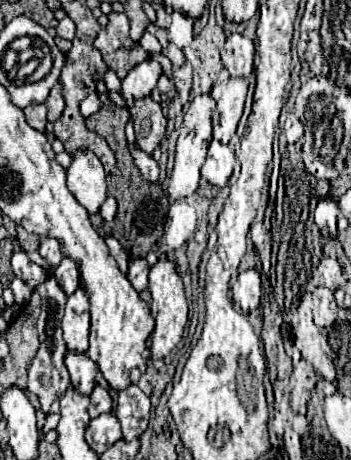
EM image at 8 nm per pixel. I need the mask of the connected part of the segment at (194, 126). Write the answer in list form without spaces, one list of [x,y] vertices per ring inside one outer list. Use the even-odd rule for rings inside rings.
[[[199,95],[191,101],[191,105],[183,117],[177,147],[175,147],[175,163],[173,163],[173,171],[171,171],[171,179],[169,179],[169,187],[167,187],[171,199],[185,199],[185,197],[193,195],[199,187],[199,169],[205,161],[207,147],[211,143],[213,111],[215,111],[215,101],[211,99],[211,95]]]

